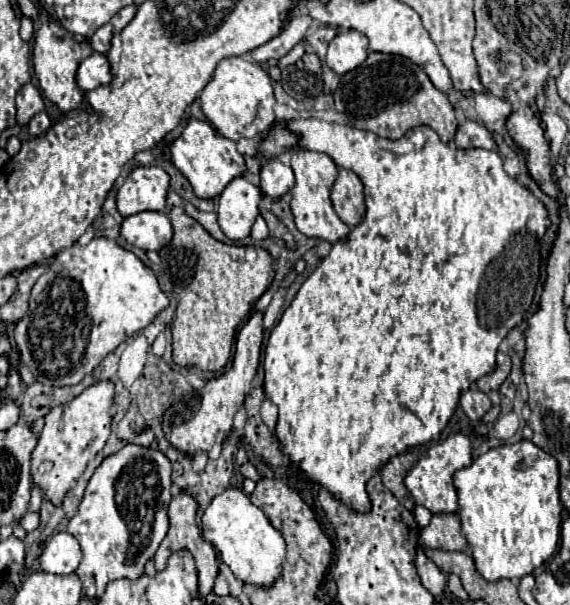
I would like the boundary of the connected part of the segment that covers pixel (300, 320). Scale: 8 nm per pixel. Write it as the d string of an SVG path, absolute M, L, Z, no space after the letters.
M314 116L292 118L284 124L286 130L298 136L294 148L316 150L328 154L338 168L352 170L364 184L366 196L366 214L362 222L350 230L346 240L332 244L330 254L320 262L320 266L308 276L300 286L292 304L284 310L276 328L272 328L266 354L264 354L264 394L278 406L278 424L276 438L282 446L282 452L296 464L310 482L326 488L336 500L354 512L370 512L370 498L366 494L366 482L394 456L406 452L412 446L428 444L440 438L440 432L446 428L452 418L460 394L476 382L480 376L494 372L496 368L496 350L506 334L524 320L534 288L540 276L540 238L550 226L548 212L544 204L516 180L504 172L504 162L494 150L458 150L444 144L438 134L420 126L404 134L400 140L386 140L368 130L358 130L354 126L326 122Z

